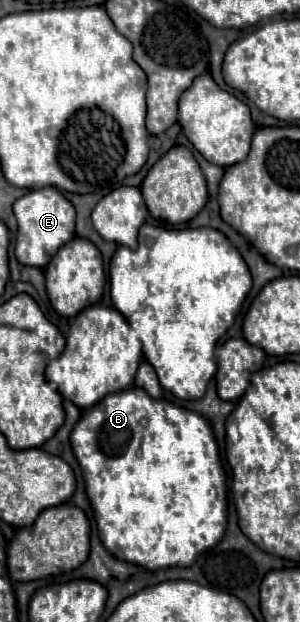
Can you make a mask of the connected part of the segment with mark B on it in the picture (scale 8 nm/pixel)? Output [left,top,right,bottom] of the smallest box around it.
[71,386,227,570]

